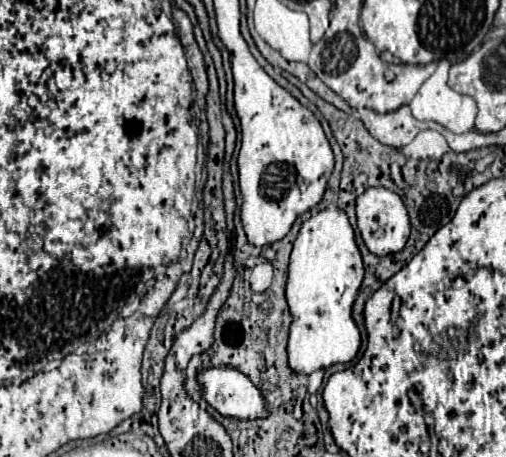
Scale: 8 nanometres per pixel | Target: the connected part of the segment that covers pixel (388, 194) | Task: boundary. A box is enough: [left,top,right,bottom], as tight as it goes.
[357,187,411,257]

